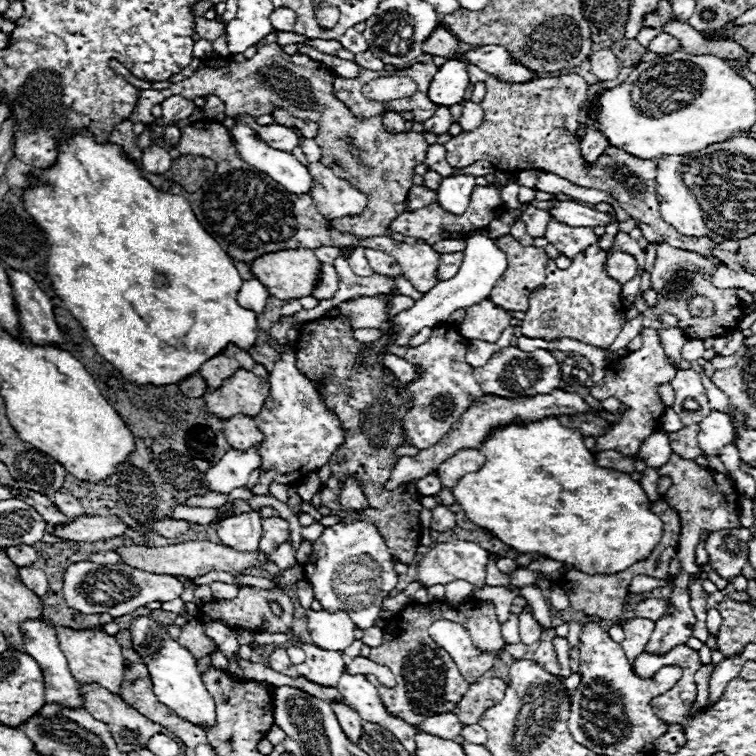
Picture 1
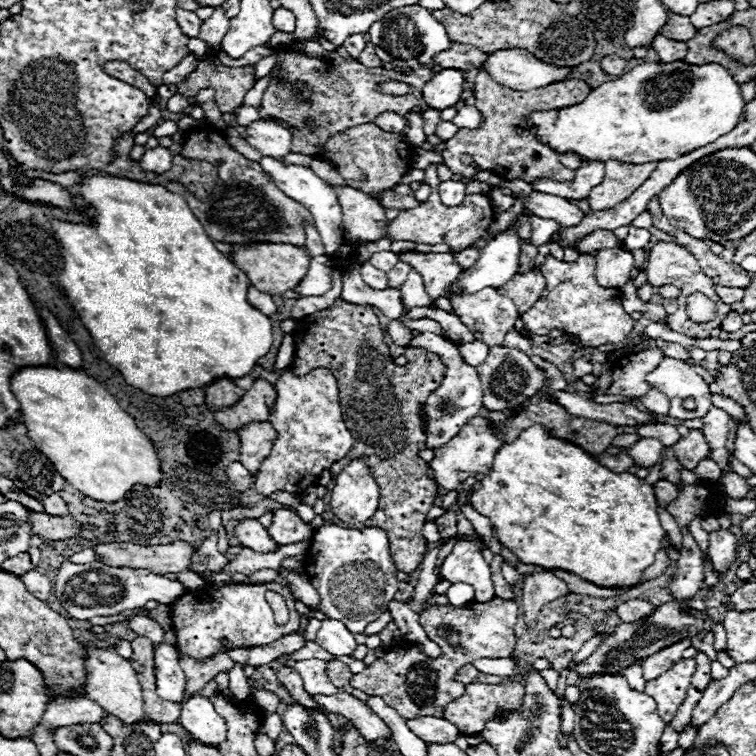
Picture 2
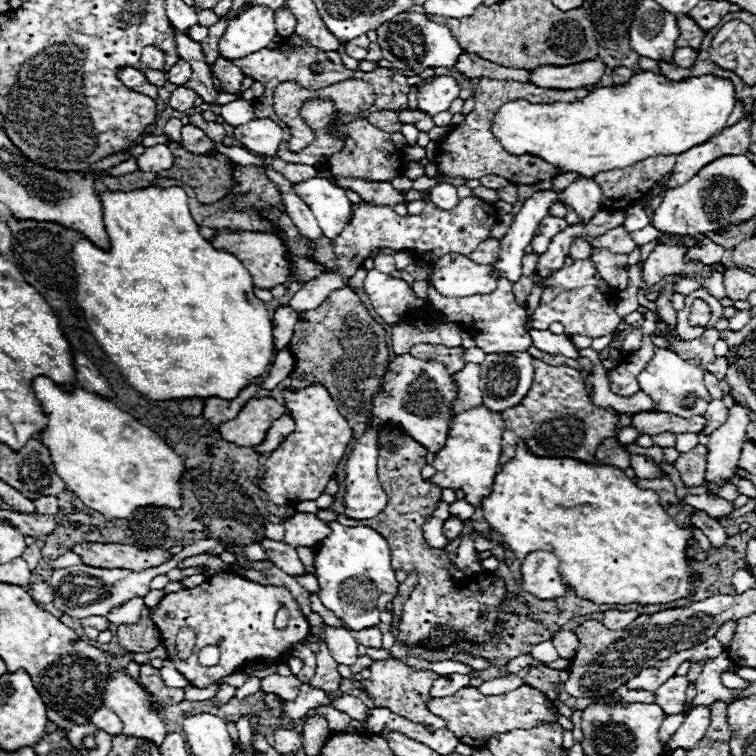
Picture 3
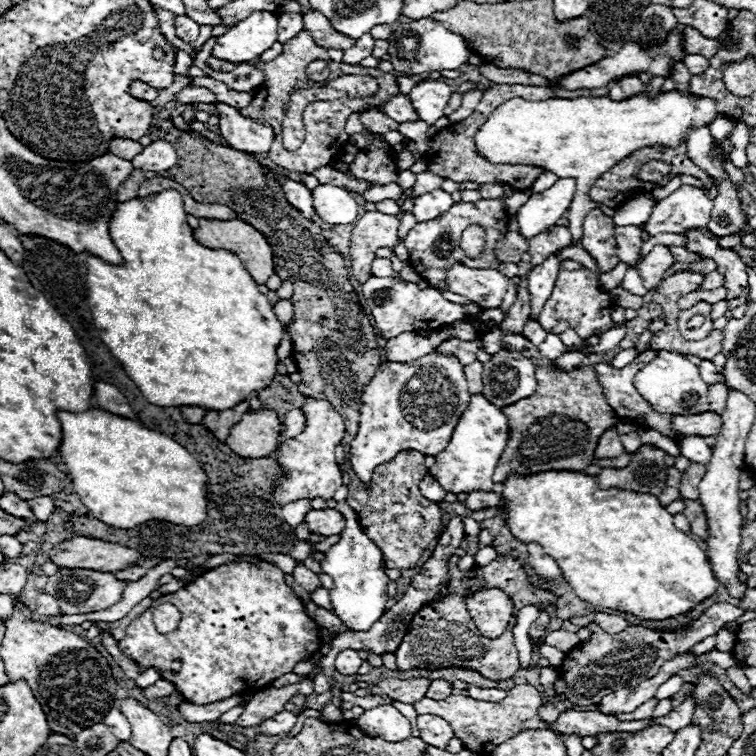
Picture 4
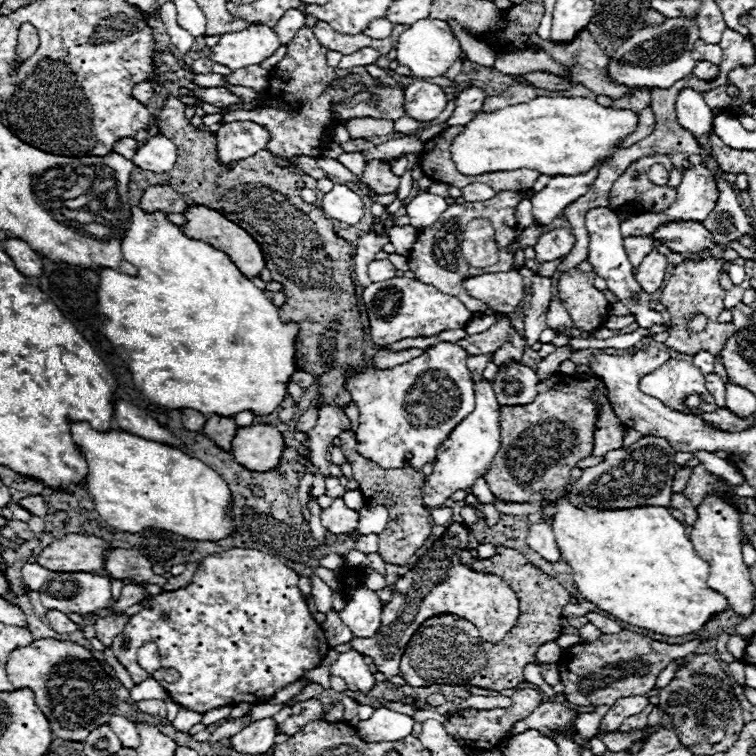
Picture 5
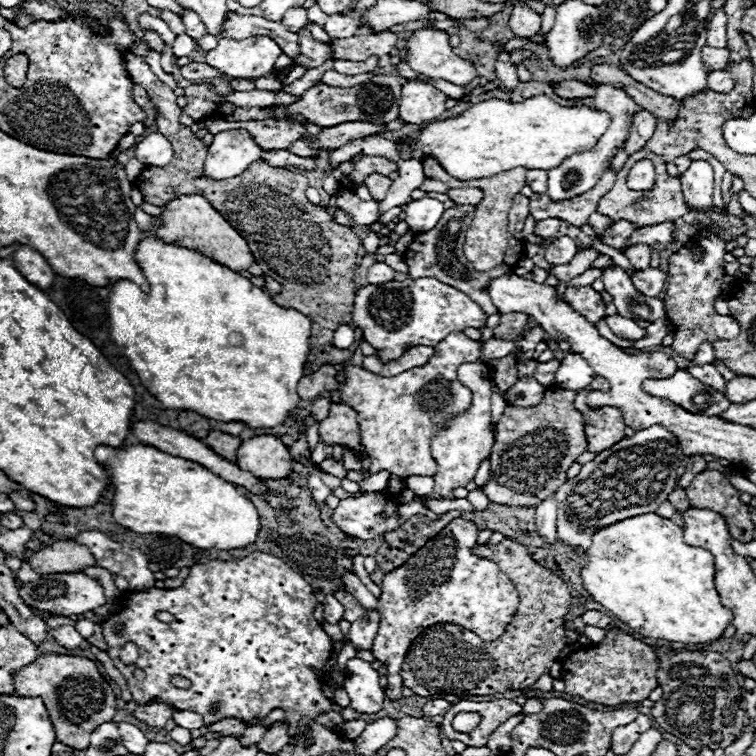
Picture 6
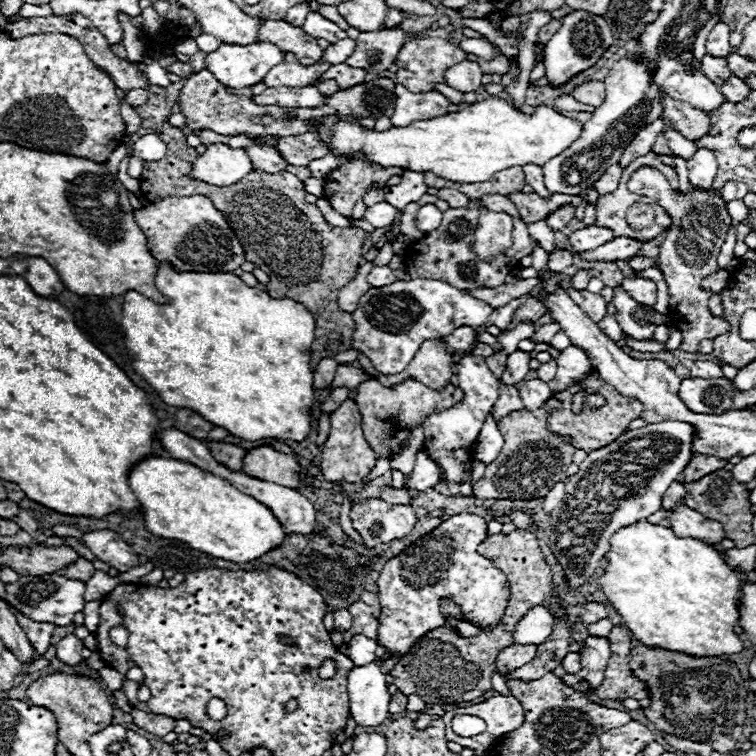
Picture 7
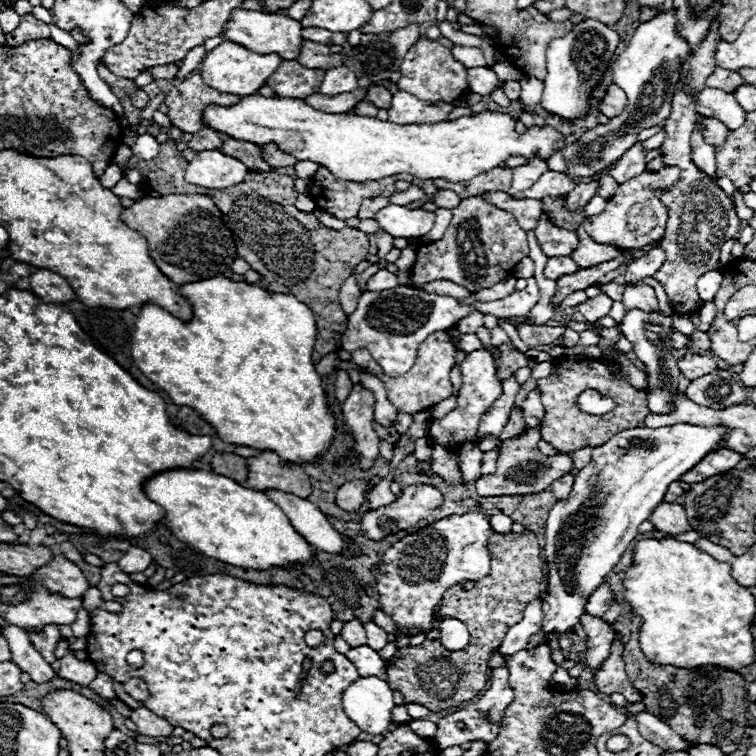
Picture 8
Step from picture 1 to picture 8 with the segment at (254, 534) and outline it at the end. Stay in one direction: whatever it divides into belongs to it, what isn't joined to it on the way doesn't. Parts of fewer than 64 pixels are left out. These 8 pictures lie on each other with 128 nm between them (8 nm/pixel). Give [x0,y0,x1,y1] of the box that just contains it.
[340,620,366,648]

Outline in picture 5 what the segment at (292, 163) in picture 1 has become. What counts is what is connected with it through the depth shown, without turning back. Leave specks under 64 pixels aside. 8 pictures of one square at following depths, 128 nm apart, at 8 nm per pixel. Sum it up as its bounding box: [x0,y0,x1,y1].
[320,184,366,226]

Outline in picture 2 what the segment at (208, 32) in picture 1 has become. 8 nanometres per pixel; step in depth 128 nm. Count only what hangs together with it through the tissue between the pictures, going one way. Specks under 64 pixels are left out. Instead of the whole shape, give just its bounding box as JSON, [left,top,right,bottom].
[174,6,202,38]

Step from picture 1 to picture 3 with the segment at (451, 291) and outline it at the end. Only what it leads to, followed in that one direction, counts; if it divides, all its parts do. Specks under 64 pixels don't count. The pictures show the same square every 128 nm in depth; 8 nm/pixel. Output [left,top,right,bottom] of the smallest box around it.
[494,190,560,284]

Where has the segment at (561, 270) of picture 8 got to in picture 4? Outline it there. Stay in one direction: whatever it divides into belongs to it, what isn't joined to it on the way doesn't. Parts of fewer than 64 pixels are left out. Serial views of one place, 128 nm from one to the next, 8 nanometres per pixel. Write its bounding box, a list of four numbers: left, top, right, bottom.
[530,226,572,264]

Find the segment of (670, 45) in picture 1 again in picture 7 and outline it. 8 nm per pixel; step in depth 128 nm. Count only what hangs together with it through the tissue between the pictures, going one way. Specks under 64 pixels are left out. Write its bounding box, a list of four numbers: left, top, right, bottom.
[720,76,752,102]

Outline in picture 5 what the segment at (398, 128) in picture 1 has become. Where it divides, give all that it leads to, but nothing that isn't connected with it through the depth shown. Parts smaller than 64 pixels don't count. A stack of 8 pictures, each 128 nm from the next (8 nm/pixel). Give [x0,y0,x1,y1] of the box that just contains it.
[346,118,394,138]

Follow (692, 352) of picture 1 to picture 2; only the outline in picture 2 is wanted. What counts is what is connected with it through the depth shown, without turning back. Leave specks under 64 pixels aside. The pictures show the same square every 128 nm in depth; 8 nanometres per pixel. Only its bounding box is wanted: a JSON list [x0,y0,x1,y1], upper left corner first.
[664,342,688,360]

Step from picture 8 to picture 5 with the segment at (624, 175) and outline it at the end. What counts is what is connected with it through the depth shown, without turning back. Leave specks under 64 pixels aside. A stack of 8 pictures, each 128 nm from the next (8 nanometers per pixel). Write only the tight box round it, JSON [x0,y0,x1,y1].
[614,90,650,114]

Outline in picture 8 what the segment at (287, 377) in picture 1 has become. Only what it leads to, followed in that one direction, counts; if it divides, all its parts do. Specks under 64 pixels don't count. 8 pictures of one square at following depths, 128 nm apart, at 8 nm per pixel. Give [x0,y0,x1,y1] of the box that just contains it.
[342,384,380,468]

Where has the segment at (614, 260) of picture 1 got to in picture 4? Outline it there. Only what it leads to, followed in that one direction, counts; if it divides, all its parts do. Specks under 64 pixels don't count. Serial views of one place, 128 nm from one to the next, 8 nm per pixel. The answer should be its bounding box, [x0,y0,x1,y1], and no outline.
[558,246,598,272]

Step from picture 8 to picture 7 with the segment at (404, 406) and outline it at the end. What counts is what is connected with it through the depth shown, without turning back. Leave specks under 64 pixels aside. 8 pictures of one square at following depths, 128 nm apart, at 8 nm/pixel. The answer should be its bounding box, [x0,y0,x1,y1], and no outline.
[358,340,452,392]

